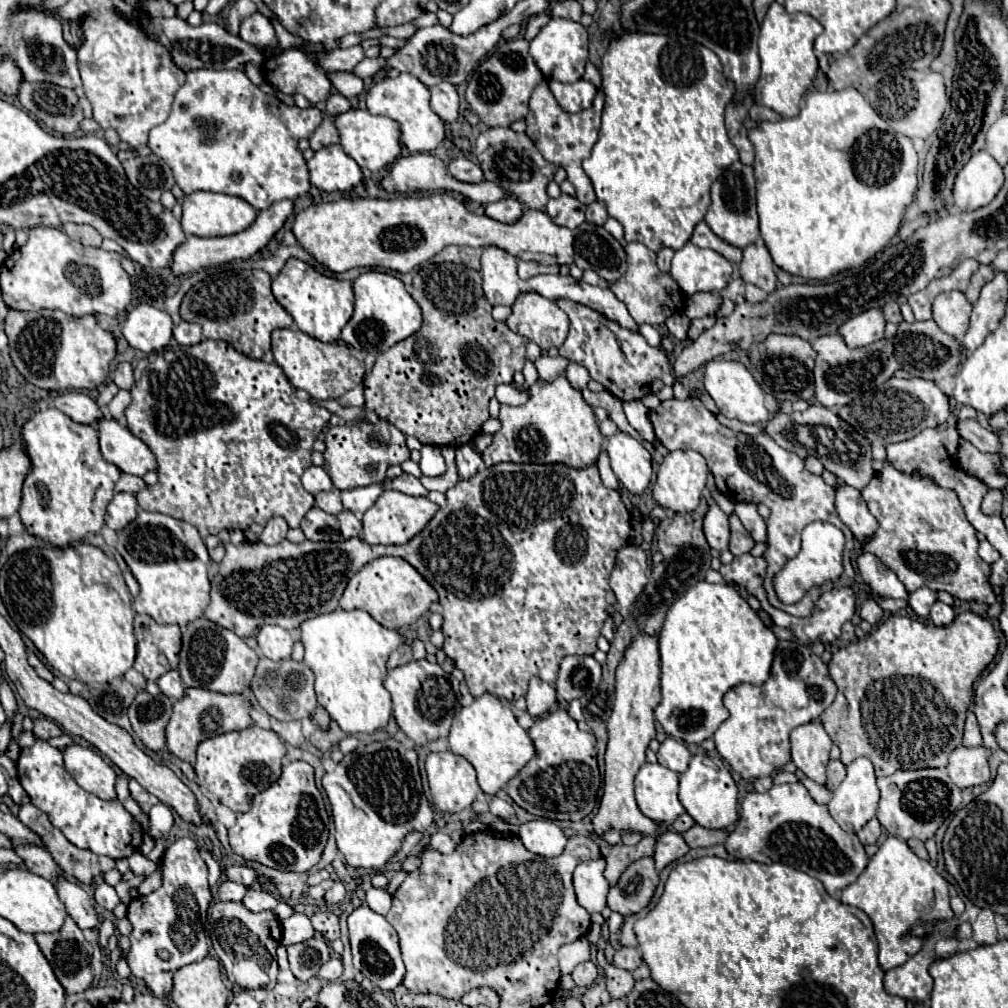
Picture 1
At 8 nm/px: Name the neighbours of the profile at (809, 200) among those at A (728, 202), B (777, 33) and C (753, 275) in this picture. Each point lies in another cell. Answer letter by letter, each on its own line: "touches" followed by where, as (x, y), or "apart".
A: touches (756, 202)
B: touches (798, 112)
C: touches (769, 251)

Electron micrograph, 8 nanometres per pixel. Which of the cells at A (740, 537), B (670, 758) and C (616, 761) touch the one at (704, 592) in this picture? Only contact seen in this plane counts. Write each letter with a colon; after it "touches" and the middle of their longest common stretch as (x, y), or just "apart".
A: apart
B: touches (677, 739)
C: touches (659, 677)

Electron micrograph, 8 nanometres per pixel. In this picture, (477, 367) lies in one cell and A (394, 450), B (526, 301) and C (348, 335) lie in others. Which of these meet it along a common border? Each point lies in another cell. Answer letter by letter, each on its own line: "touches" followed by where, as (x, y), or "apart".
A: touches (392, 425)
B: touches (516, 332)
C: touches (415, 331)

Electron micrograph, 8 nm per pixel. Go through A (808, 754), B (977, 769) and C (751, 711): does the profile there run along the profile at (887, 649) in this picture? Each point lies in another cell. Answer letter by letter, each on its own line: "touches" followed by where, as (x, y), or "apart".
A: touches (826, 731)
B: touches (951, 753)
C: touches (835, 693)

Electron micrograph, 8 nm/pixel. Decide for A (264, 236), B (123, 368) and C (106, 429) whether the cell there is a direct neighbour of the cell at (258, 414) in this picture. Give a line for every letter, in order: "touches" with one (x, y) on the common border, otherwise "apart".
A: apart
B: touches (134, 378)
C: touches (143, 442)

